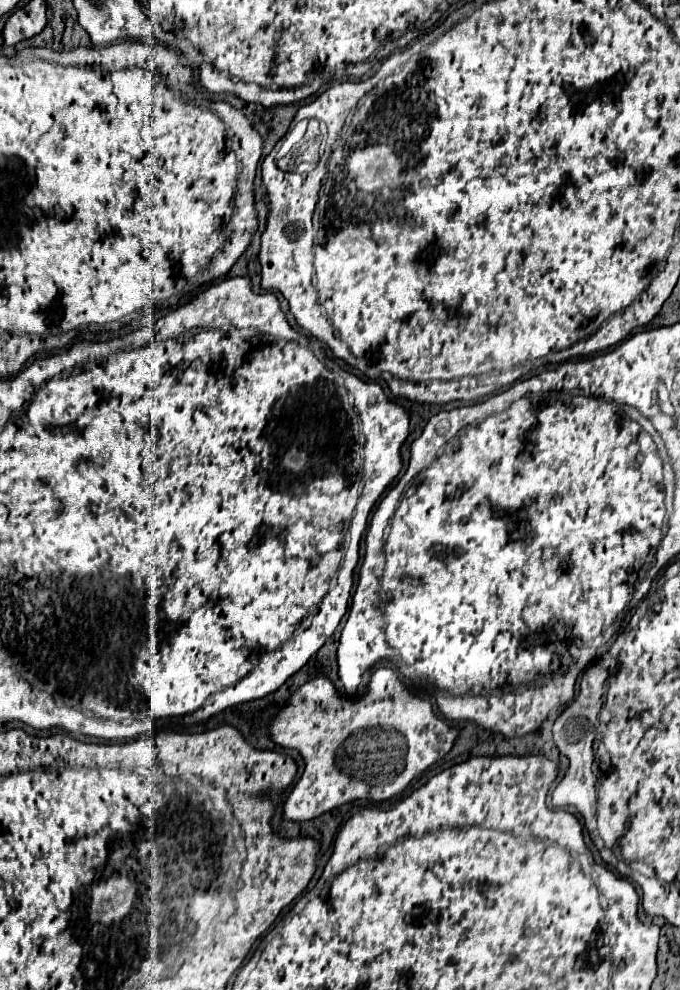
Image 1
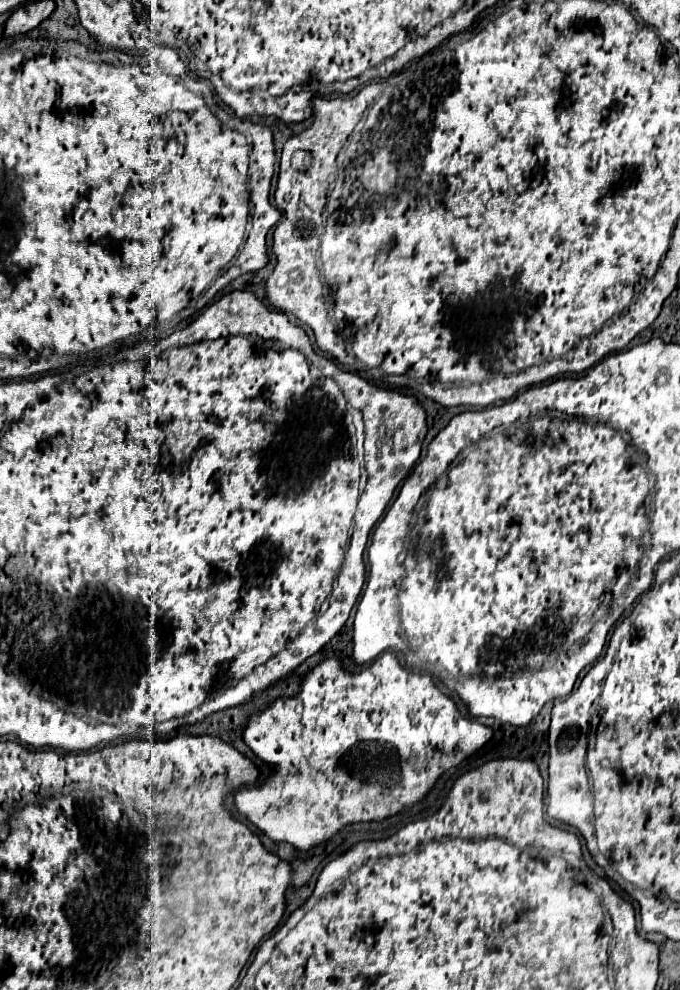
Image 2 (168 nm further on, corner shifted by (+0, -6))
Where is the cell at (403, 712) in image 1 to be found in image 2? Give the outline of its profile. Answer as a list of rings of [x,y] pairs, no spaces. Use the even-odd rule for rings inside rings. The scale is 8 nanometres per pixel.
[[[387,651],[383,653],[381,657],[375,659],[375,663],[363,667],[363,671],[355,671],[355,673],[349,673],[345,667],[343,667],[343,661],[339,657],[329,657],[329,659],[323,659],[319,665],[315,665],[307,677],[301,681],[301,691],[293,697],[279,697],[275,699],[269,707],[253,713],[249,717],[249,721],[245,723],[243,727],[243,741],[253,749],[253,753],[271,765],[273,769],[273,775],[269,779],[265,779],[265,783],[257,785],[257,787],[245,787],[241,791],[235,793],[235,807],[237,811],[247,817],[255,827],[259,827],[269,839],[273,841],[285,841],[289,845],[293,845],[295,849],[299,851],[309,851],[313,847],[319,847],[327,841],[331,841],[343,827],[351,825],[351,823],[365,823],[365,821],[383,821],[383,819],[389,819],[395,813],[395,809],[399,809],[399,803],[403,805],[403,809],[423,801],[429,791],[435,787],[437,779],[449,771],[451,767],[459,765],[463,759],[467,759],[469,755],[473,755],[475,751],[479,751],[487,741],[493,739],[493,729],[487,727],[487,725],[481,725],[477,723],[475,719],[471,717],[465,717],[459,713],[455,701],[445,695],[441,689],[437,689],[437,685],[433,683],[431,675],[421,672],[408,671],[405,667],[399,663],[397,655],[393,651]],[[359,741],[373,741],[377,743],[379,747],[365,747],[365,745],[359,745]]]

